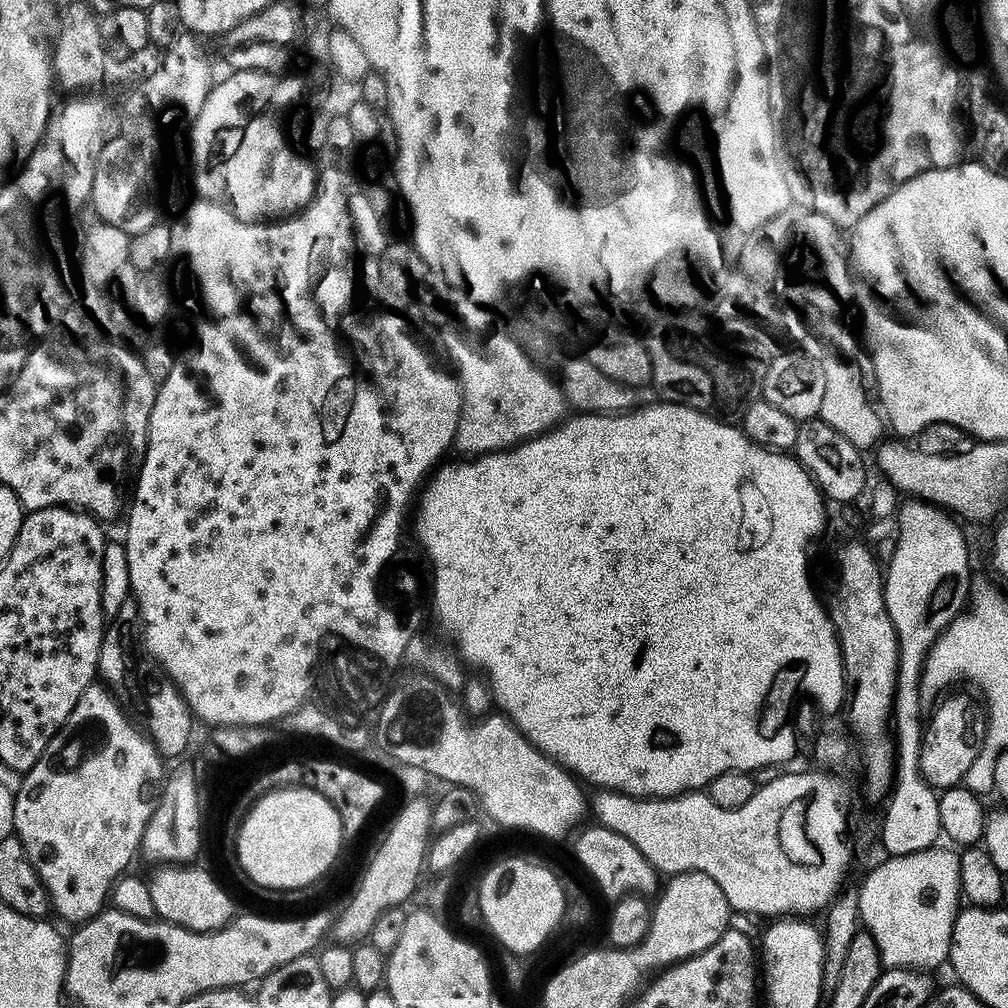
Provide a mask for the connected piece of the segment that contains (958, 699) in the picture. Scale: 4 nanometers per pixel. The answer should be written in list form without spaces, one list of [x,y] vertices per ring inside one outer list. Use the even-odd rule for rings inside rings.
[[[949,691],[935,705],[937,708],[933,710],[932,717],[927,717],[924,726],[918,766],[925,782],[937,790],[957,787],[978,758],[984,743],[986,709],[983,703],[971,691],[956,691]]]

